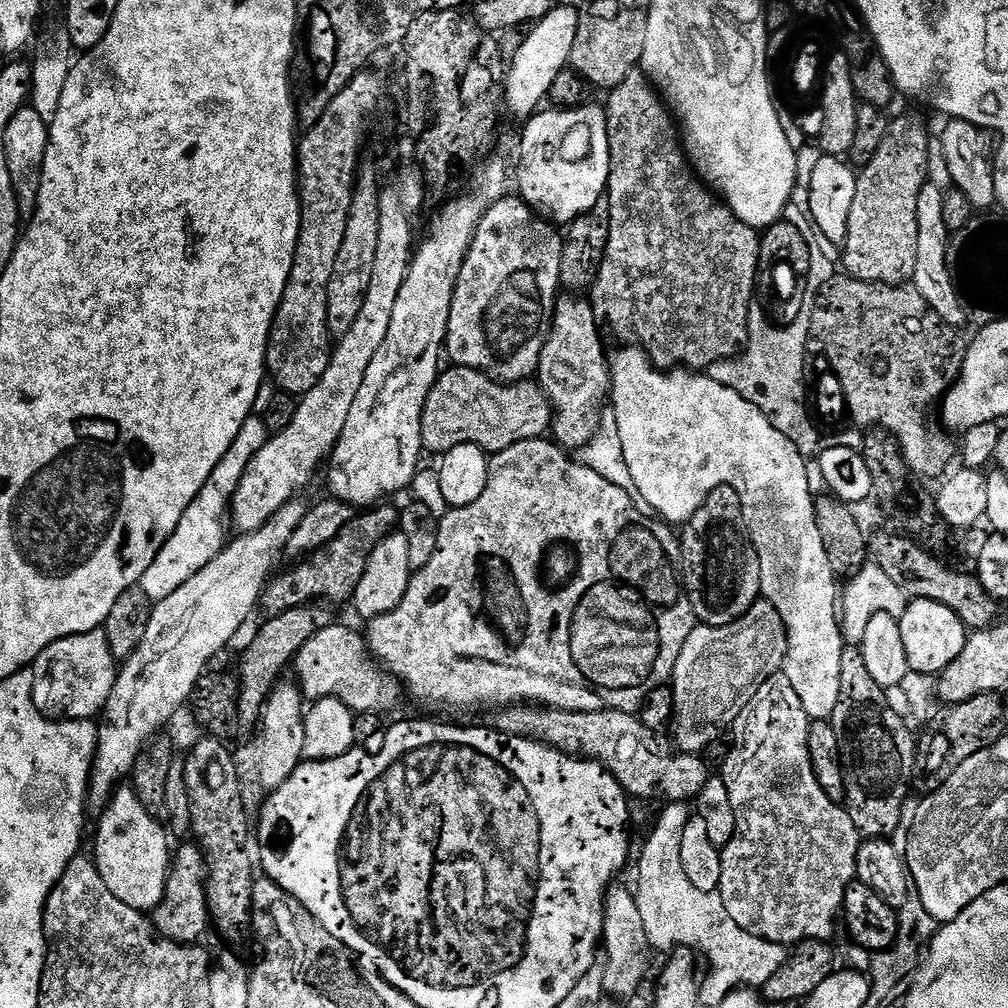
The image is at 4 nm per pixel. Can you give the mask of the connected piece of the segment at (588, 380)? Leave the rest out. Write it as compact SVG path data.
M564 294L557 299L552 329L546 338L546 346L542 346L538 383L552 405L551 435L555 443L565 450L584 448L590 438L594 438L610 396L610 360L606 352L604 356L604 340L600 337L600 328L602 332L601 321L597 320L596 312L587 299L576 294Z

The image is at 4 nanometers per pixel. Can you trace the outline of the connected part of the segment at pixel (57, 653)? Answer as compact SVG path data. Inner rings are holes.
M102 630L87 632L86 634L78 634L77 636L67 636L58 642L54 642L46 650L42 650L42 654L30 666L32 673L32 701L34 706L42 715L54 720L92 720L99 717L103 713L106 702L110 698L110 690L114 690L114 682L118 671L118 661L114 658L114 654L110 650L110 642L106 638L106 634Z

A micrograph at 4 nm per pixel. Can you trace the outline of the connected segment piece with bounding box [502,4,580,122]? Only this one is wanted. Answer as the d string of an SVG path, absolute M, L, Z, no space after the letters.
M564 4L561 6L554 6L550 10L550 14L546 14L544 20L534 25L532 32L520 44L520 49L512 56L512 64L510 60L510 67L506 72L506 83L502 88L502 96L508 99L508 108L514 115L520 119L520 122L527 121L541 107L540 103L545 103L548 100L548 91L550 86L554 86L554 78L558 78L558 74L565 71L569 67L568 59L570 58L570 50L574 50L574 38L578 34L578 22L580 21L580 13L574 7Z

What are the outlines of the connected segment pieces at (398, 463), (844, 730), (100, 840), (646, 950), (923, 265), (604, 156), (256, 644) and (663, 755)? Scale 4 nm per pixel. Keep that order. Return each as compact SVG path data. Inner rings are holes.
M488 160L482 164L475 169L476 181L468 196L450 201L433 218L428 237L421 244L419 241L408 266L406 282L398 290L390 330L386 330L386 339L370 361L366 378L362 378L362 390L358 390L354 406L350 406L346 426L327 461L328 488L332 491L329 493L343 504L375 505L391 492L410 487L420 468L420 456L424 452L422 410L442 372L440 356L442 360L456 283L468 247L480 229L481 218L494 202L504 199L510 188L510 168L502 161Z
M844 651L838 706L834 706L830 723L834 734L838 734L840 765L844 767L843 803L864 838L897 835L903 803L910 799L916 770L917 737L912 737L906 720L890 710L884 691L870 678L859 651Z
M131 786L117 787L99 816L94 859L98 874L102 874L102 882L106 882L106 890L110 890L118 902L126 902L126 906L139 912L148 914L151 908L152 911L159 909L164 900L170 867L170 836L165 825L161 821L159 824L156 821L159 819L142 806Z
M619 882L613 883L604 895L604 935L603 951L608 951L608 960L604 965L604 990L609 997L627 998L634 994L639 984L645 983L648 972L648 955L654 952L646 938L646 925L642 922L642 913L638 910L636 893Z
M927 183L922 194L918 194L918 266L914 270L912 280L914 286L922 294L922 298L947 324L963 325L966 320L965 305L960 303L960 295L956 293L956 284L950 278L948 269L948 240L950 234L946 230L946 222L942 219L942 202L945 191Z
M591 102L585 103L579 108L566 108L563 110L551 110L552 112L544 112L540 110L535 113L523 125L524 133L520 136L520 165L514 168L514 184L520 187L518 191L519 199L523 200L533 212L541 217L547 218L553 225L567 226L574 220L580 219L581 216L588 215L597 204L605 199L608 191L608 179L610 178L610 142L608 141L608 113L603 107L600 108Z
M324 602L303 604L297 608L286 610L277 616L268 616L265 624L252 636L244 657L240 660L240 722L241 725L255 725L261 719L264 706L271 696L273 688L281 683L284 667L291 665L296 655L314 638L316 632L326 630L334 623L333 609ZM256 720L256 721L255 721Z
M508 706L500 714L494 723L495 731L536 740L567 756L594 760L607 768L632 798L665 796L668 802L692 802L710 775L703 755L687 750L675 752L667 735L646 730L639 715L631 712L563 712L543 706Z

